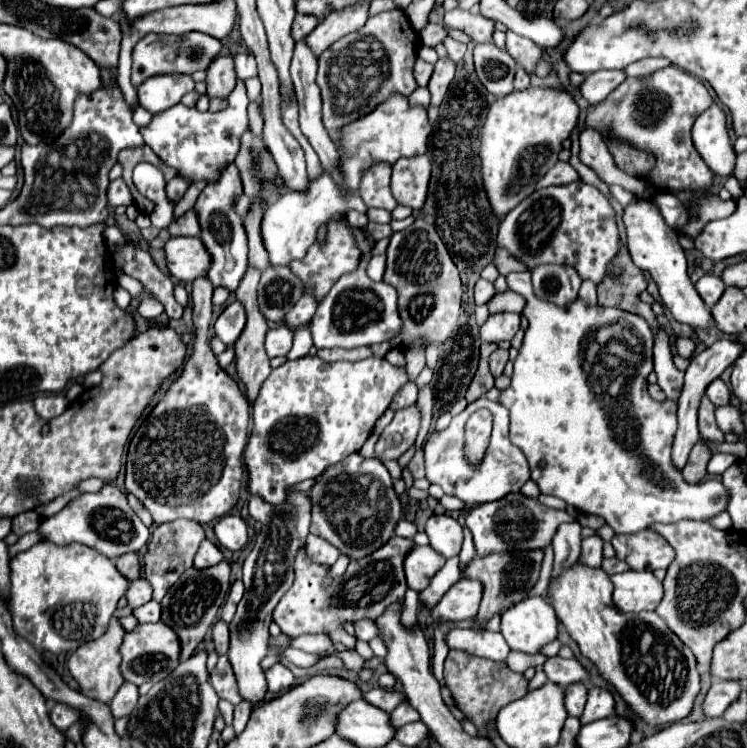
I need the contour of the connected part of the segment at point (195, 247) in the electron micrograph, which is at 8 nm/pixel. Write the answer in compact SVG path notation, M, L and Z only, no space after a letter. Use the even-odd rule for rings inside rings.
M171 237L165 253L171 275L181 283L193 283L205 277L211 267L211 255L199 237Z

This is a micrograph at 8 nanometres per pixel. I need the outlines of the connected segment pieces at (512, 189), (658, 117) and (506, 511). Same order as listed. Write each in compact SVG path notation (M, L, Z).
M527 87L525 91L513 91L507 97L497 99L487 113L483 133L481 133L481 179L483 189L487 191L487 201L497 219L505 217L511 209L515 209L525 197L529 197L537 189L537 181L559 161L557 155L563 149L563 141L571 135L579 117L579 107L575 99L567 91L545 89L545 87Z
M669 65L645 77L627 77L607 99L587 109L585 127L597 129L603 137L623 139L639 151L647 151L655 157L655 165L647 179L667 193L691 191L703 193L713 189L713 171L705 165L697 153L691 127L697 115L701 115L713 103L707 87L693 75Z
M509 493L497 501L473 507L465 517L465 525L469 525L473 533L475 549L479 555L489 551L545 549L551 543L557 527L563 523L563 515L567 515L567 511L547 509L537 499L531 499L523 493Z

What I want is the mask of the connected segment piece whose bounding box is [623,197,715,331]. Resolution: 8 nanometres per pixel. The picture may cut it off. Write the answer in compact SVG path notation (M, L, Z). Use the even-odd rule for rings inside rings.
M635 197L635 201L629 207L625 207L623 221L627 227L627 241L629 241L629 253L631 253L633 263L639 269L647 269L651 273L653 281L657 283L661 303L671 313L671 317L677 323L689 325L691 329L701 329L701 331L711 329L715 325L711 311L705 307L703 299L695 291L695 287L689 279L689 273L687 273L687 259L677 241L677 235L673 233L673 229L669 229L665 225L657 207L647 199Z

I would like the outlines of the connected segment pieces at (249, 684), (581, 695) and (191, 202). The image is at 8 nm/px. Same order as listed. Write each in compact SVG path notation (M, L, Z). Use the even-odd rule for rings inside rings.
M291 493L289 503L285 507L273 507L261 499L261 495L251 495L249 499L249 513L257 521L263 523L263 529L257 537L253 551L247 555L243 563L243 583L245 595L237 605L237 613L229 623L231 643L229 643L229 661L237 677L239 695L243 701L257 707L267 693L267 681L261 669L263 657L269 653L269 623L273 609L277 607L279 599L289 591L293 585L293 559L299 547L305 545L309 535L309 497L307 493Z
M573 683L565 691L565 709L571 717L581 717L583 707L587 701L587 685L585 683Z
M199 181L191 185L182 199L177 203L174 209L173 219L176 220L179 216L183 215L186 211L193 208L201 191L205 188L207 183Z

